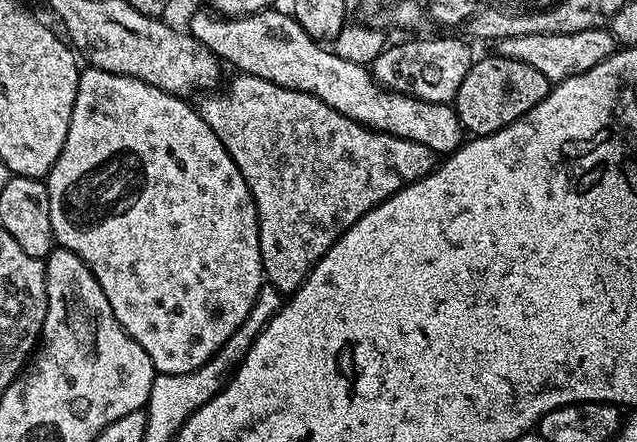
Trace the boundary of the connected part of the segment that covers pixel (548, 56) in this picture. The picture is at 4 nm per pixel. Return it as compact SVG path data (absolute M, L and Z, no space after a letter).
M585 29L583 33L550 33L549 35L526 33L522 37L497 39L494 43L495 54L514 61L522 61L526 65L538 69L538 73L542 73L542 77L546 77L549 84L552 85L566 81L570 77L578 77L582 73L586 73L586 69L594 69L594 65L606 61L606 57L613 55L616 50L618 50L618 44L615 37L612 36L611 30L608 29Z

